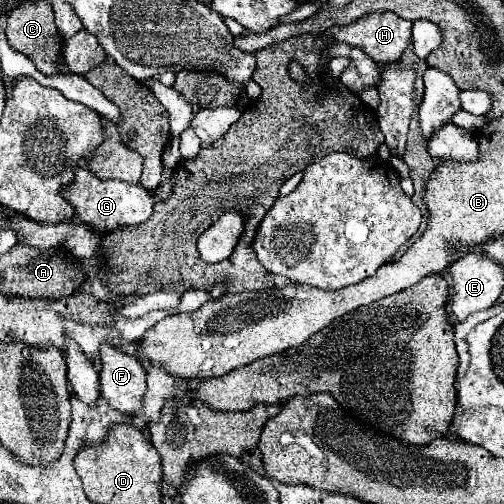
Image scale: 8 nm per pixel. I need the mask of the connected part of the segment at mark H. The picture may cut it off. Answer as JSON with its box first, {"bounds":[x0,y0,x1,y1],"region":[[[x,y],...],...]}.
{"bounds":[331,13,411,65],"region":[[[369,13],[369,15],[361,17],[361,19],[357,19],[351,25],[345,25],[345,27],[335,25],[331,29],[331,35],[337,41],[345,41],[345,43],[349,43],[353,47],[361,47],[379,65],[387,65],[387,63],[397,61],[401,57],[403,49],[407,47],[409,39],[411,39],[411,21],[401,19],[395,13]]]}

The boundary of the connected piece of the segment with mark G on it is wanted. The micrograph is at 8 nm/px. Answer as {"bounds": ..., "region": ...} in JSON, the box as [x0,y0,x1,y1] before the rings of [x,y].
{"bounds":[63,167,155,233],"region":[[[77,167],[75,181],[71,183],[71,187],[63,191],[63,197],[75,207],[79,221],[93,225],[101,233],[109,233],[121,225],[143,223],[153,213],[153,203],[155,203],[155,199],[141,185],[131,185],[125,181],[117,181],[117,179],[101,181],[99,177],[95,177],[93,173],[81,167]]]}

